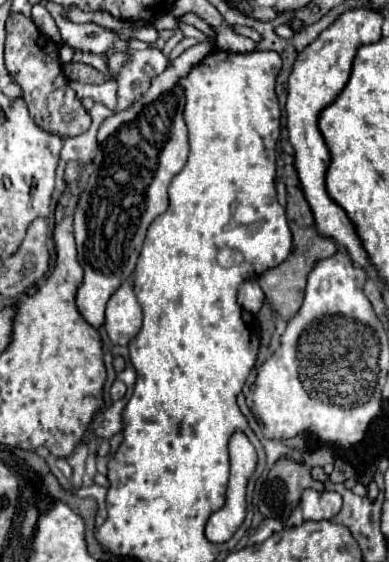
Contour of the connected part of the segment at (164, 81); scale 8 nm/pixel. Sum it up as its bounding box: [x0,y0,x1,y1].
[74,42,212,328]

